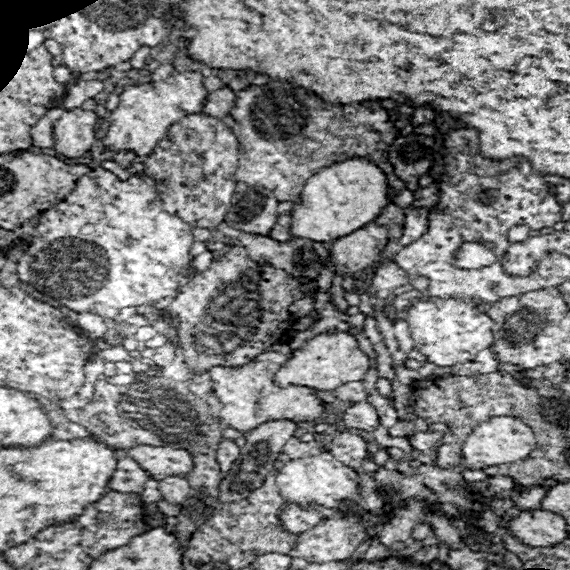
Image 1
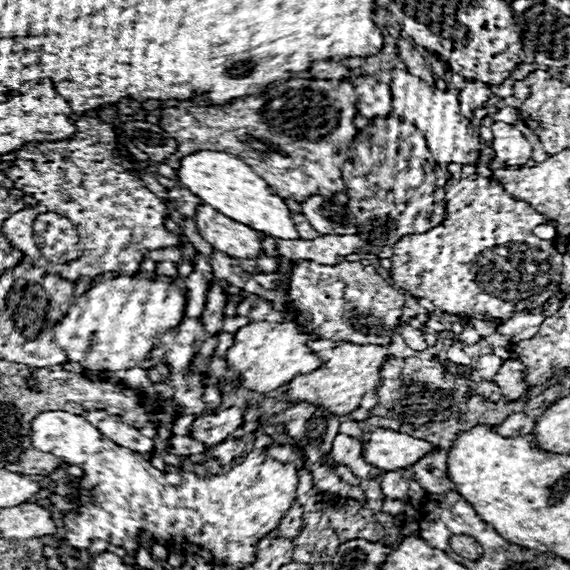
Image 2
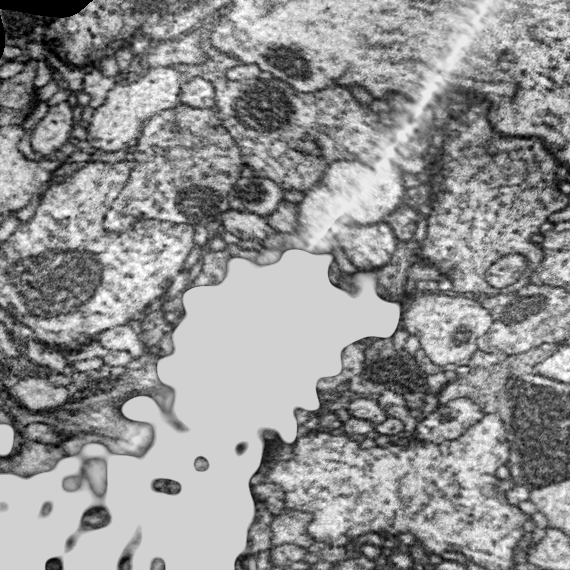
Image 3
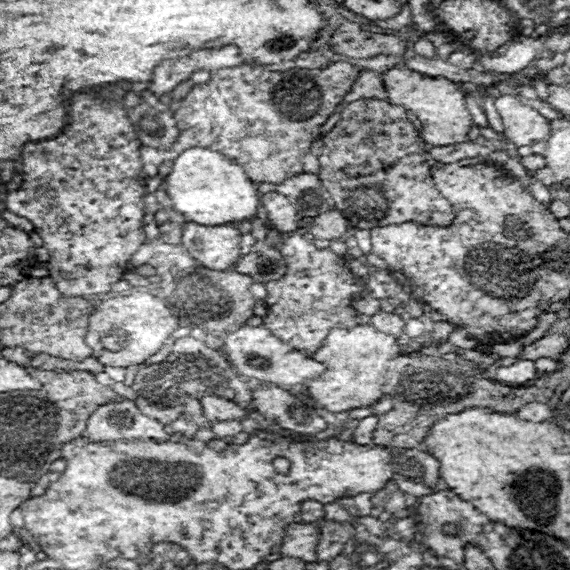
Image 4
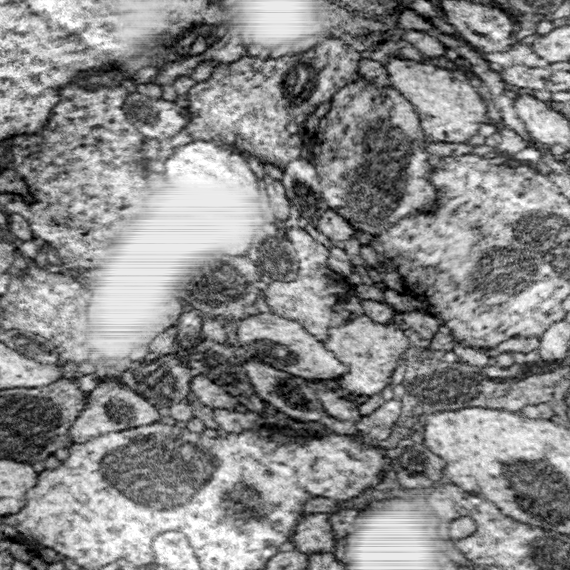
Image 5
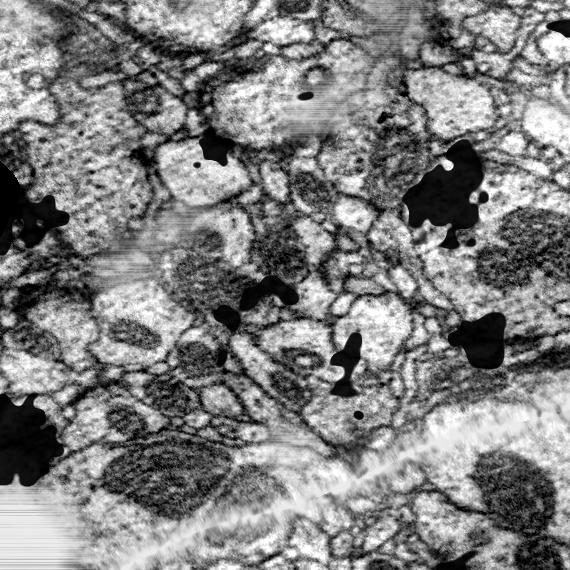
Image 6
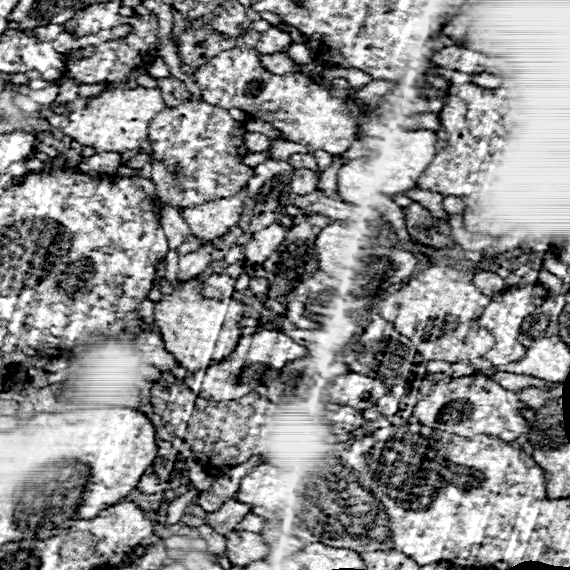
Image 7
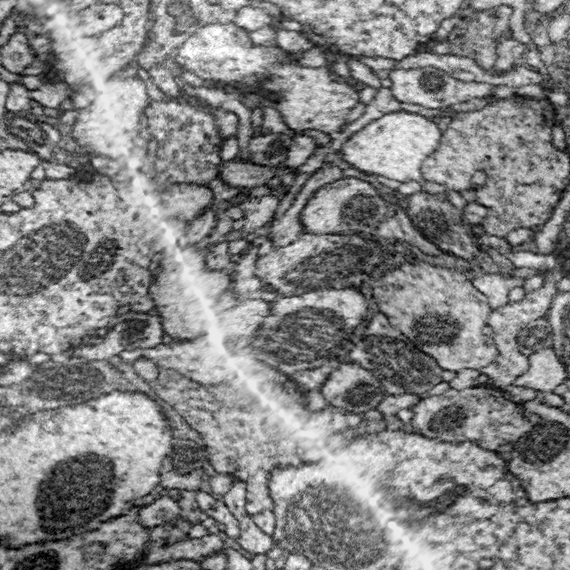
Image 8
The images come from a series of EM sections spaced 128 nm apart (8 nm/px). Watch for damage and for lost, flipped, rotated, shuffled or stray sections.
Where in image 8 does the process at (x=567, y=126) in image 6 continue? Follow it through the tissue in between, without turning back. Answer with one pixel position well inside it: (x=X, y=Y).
(x=12, y=168)

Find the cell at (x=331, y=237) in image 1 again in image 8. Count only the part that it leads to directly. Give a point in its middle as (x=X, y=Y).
(x=389, y=147)

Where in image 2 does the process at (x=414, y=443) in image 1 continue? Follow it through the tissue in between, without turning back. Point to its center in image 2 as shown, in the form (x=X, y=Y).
(x=122, y=435)

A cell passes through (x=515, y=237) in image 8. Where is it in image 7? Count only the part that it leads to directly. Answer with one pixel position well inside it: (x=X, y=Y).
(x=504, y=244)

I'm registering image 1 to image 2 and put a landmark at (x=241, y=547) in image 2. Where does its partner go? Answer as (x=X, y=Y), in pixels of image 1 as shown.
(x=327, y=526)

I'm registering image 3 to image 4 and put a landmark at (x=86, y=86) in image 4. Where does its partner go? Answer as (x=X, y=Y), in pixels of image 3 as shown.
(x=490, y=78)

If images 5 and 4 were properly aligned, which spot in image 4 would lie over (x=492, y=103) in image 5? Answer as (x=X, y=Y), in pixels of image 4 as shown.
(x=485, y=104)

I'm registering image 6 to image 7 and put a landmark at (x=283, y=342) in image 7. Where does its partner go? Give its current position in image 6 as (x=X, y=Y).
(x=290, y=328)

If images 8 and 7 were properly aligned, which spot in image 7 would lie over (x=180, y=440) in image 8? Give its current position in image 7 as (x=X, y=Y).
(x=170, y=451)

